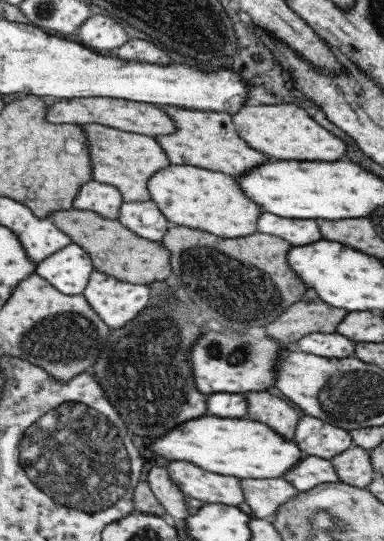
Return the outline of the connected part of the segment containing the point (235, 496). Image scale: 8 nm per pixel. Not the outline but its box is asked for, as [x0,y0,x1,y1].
[165,461,244,506]

